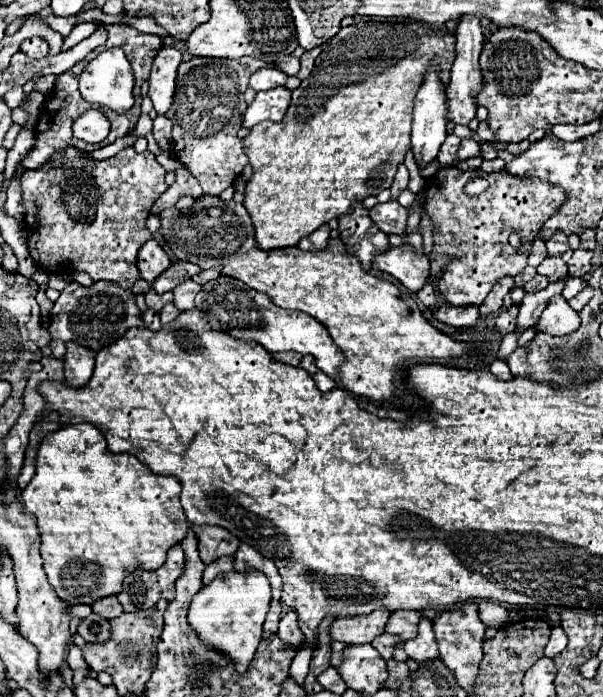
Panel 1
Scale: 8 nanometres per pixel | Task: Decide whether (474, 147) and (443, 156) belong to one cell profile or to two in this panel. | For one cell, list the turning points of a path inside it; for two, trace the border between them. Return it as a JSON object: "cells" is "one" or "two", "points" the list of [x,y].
{"cells":"two","points":[[458,161],[458,150],[460,149],[461,139]]}

